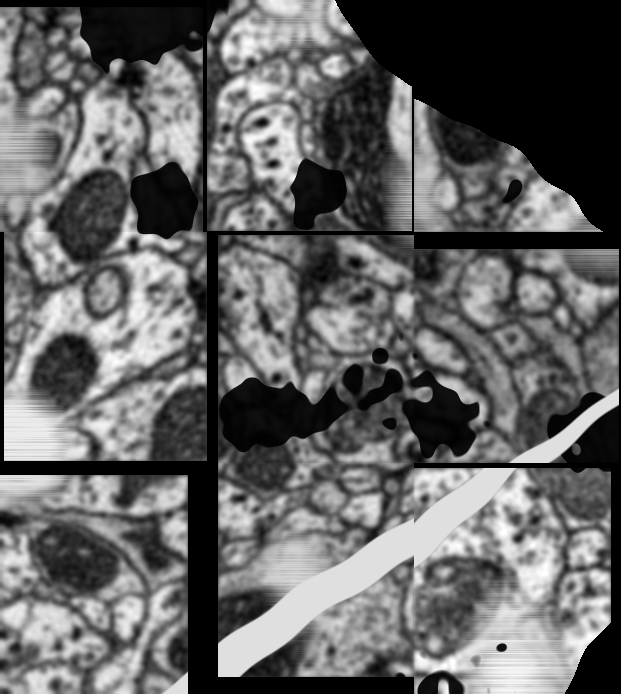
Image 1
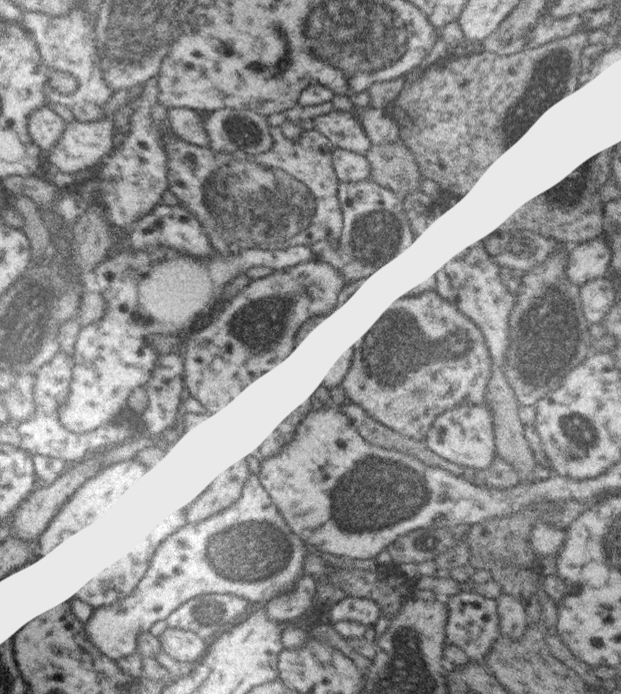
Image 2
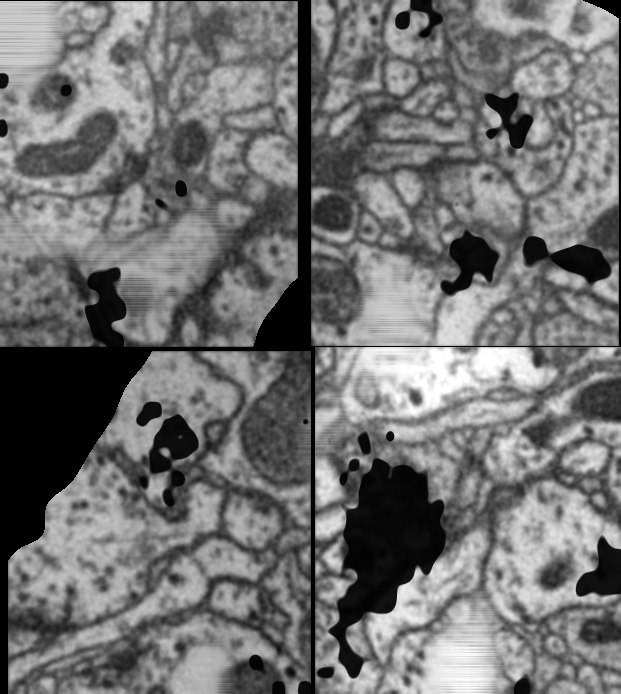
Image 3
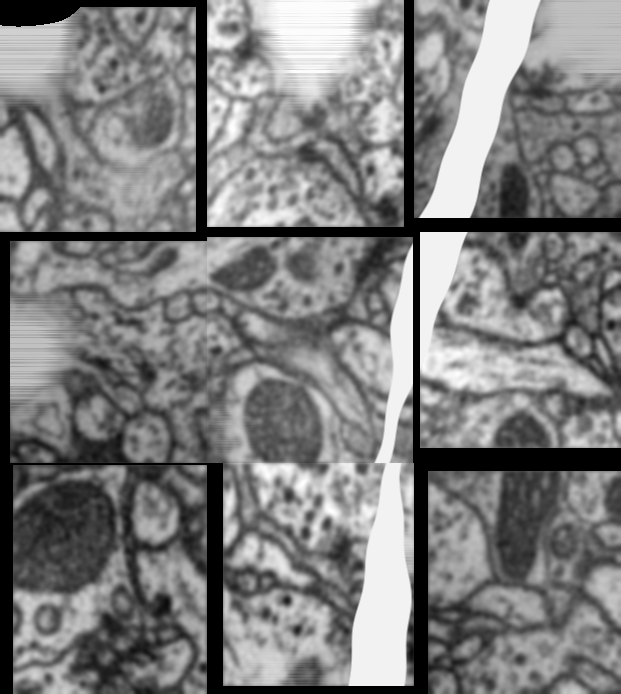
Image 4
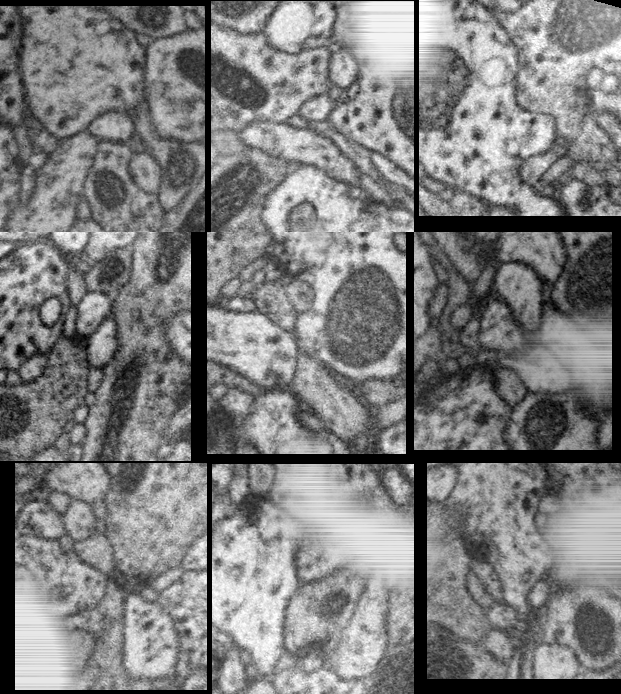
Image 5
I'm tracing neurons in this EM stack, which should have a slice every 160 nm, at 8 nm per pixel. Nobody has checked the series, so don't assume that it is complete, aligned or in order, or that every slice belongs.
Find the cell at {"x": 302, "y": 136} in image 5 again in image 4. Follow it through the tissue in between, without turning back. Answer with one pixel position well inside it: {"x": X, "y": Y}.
{"x": 519, "y": 606}

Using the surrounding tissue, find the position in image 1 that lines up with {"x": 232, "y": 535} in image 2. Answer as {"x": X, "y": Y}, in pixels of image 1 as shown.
{"x": 115, "y": 211}

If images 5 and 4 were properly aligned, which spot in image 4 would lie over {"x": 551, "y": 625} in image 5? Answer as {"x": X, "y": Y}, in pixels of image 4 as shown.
{"x": 13, "y": 209}

